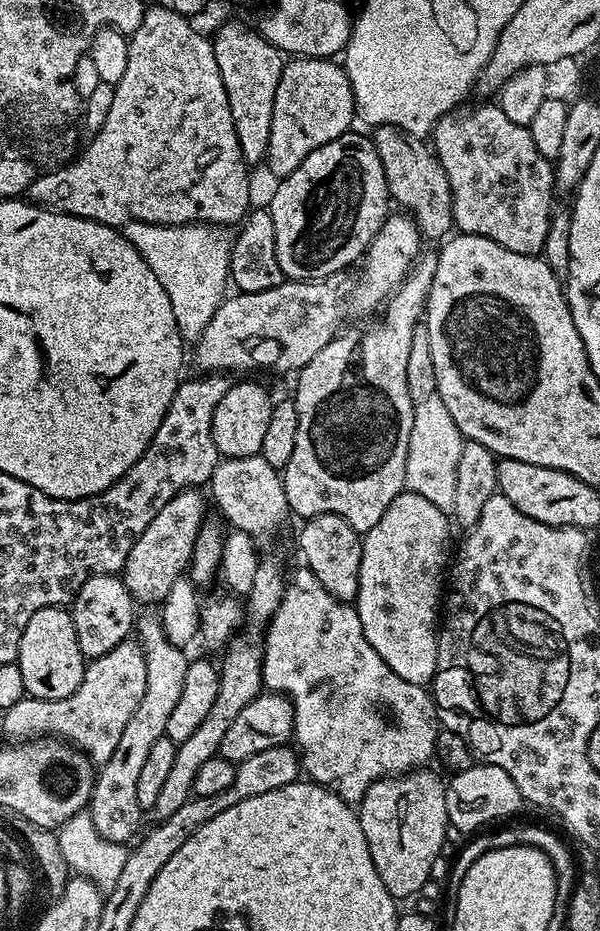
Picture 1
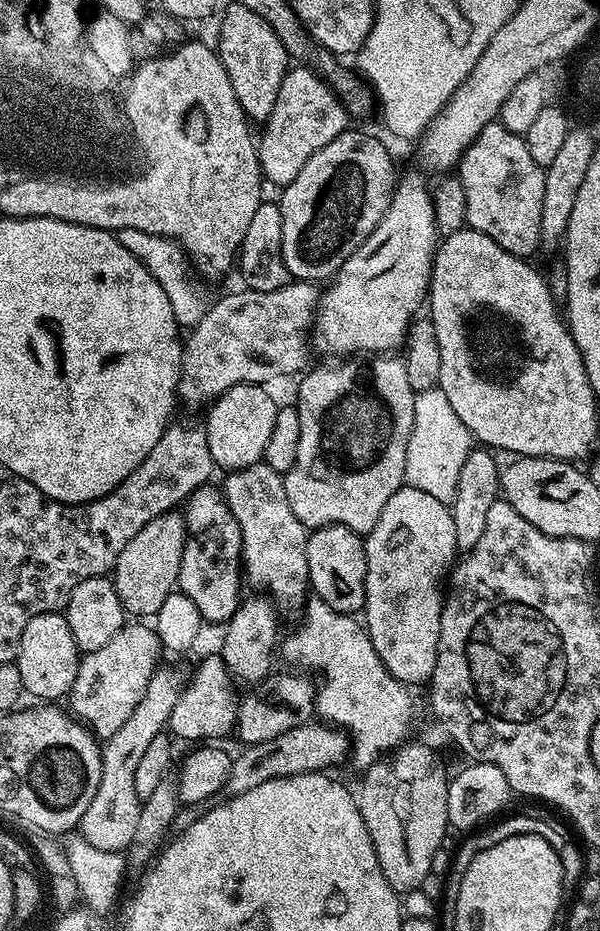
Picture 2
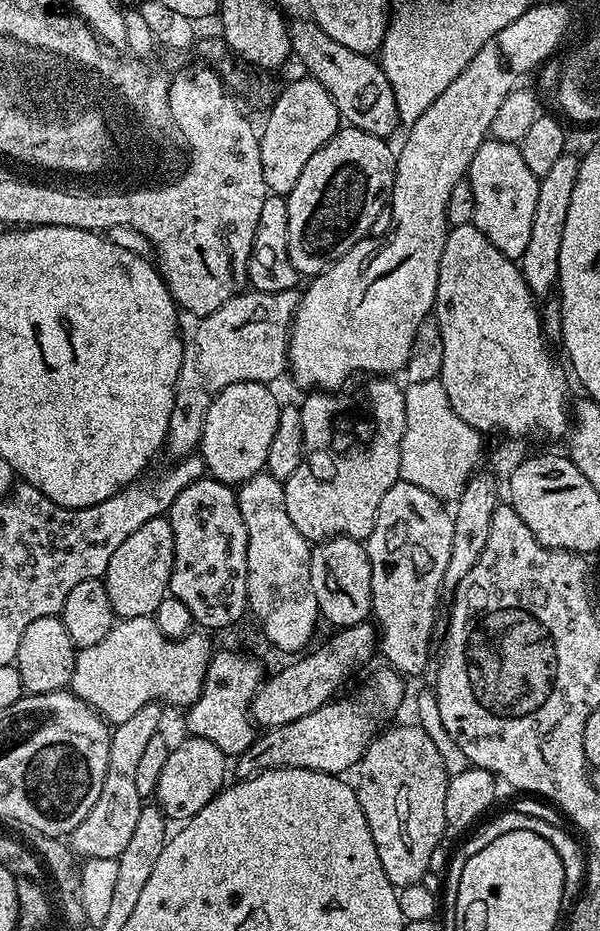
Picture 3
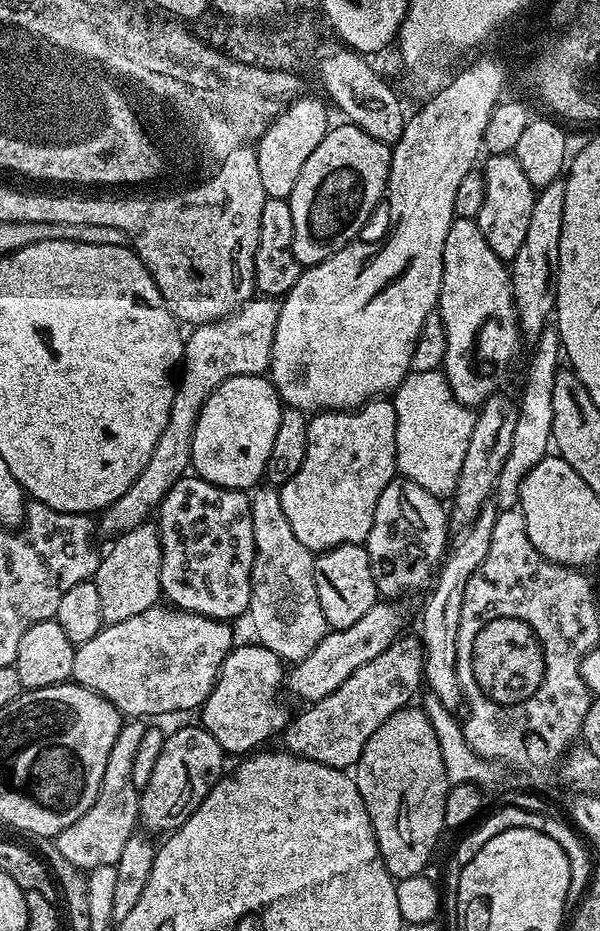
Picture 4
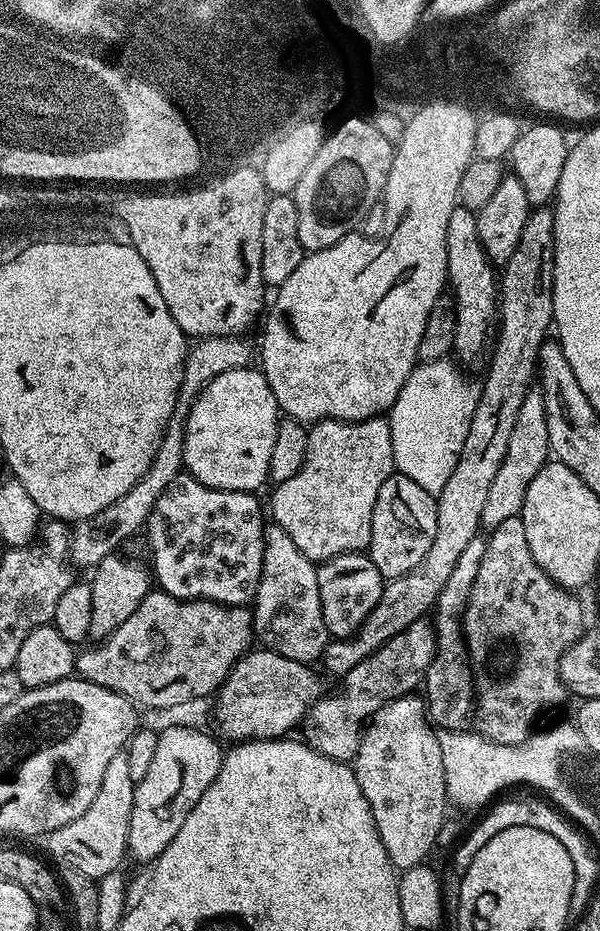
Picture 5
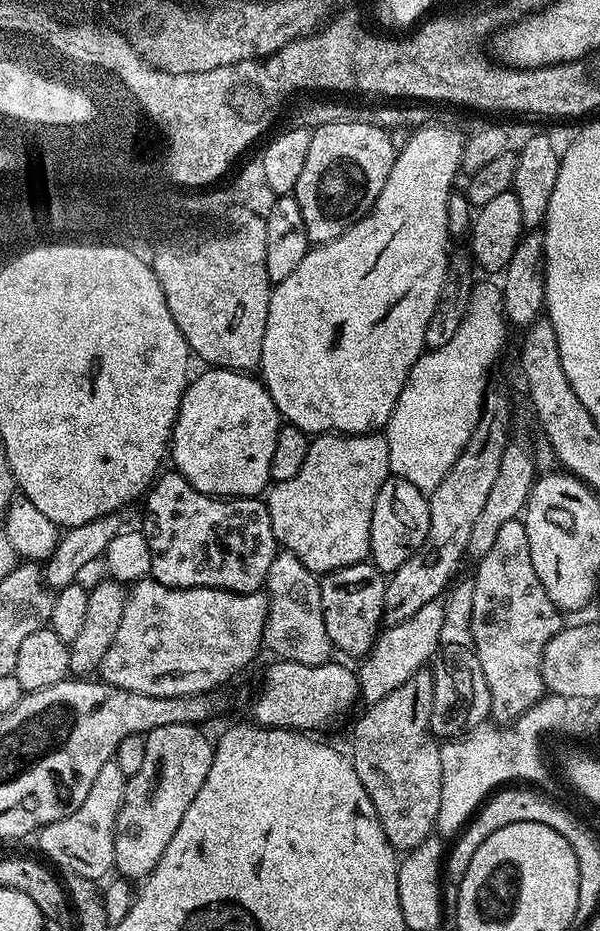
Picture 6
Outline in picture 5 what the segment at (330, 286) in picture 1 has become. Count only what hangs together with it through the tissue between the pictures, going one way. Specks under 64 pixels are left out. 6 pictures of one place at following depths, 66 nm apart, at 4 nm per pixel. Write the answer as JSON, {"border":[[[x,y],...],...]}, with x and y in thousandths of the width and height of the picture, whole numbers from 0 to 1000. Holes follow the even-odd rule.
{"border":[[[405,360],[397,361],[343,361],[325,366],[327,369],[312,375],[307,383],[307,401],[300,407],[300,422],[293,425],[293,435],[287,448],[280,451],[280,461],[273,463],[270,475],[263,479],[263,488],[257,488],[257,496],[250,505],[197,539],[183,539],[163,552],[150,552],[150,556],[128,559],[118,564],[120,579],[115,581],[117,600],[128,611],[152,611],[170,599],[188,596],[198,584],[207,584],[227,570],[238,568],[250,556],[250,548],[257,548],[257,539],[263,539],[270,526],[290,518],[308,506],[307,501],[307,452],[313,450],[320,434],[330,423],[363,402],[385,395],[410,395],[422,390],[423,374],[407,366]]]}

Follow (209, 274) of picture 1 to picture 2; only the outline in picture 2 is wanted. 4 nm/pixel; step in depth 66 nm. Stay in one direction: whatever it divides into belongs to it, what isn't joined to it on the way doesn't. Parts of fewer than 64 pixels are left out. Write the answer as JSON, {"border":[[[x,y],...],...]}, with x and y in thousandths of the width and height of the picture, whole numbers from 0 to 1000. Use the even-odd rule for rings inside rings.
{"border":[[[203,245],[192,252],[197,260],[203,260],[203,264],[210,264],[210,269],[217,269],[217,273],[223,273],[223,277],[230,277],[230,281],[237,281],[237,286],[243,286],[243,290],[250,290],[250,294],[263,303],[263,307],[270,307],[270,311],[277,311],[277,320],[283,320],[283,333],[290,333],[290,342],[302,353],[325,352],[327,347],[347,334],[350,327],[348,323],[340,323],[340,314],[327,306],[328,298],[298,261],[277,253],[243,251],[243,247],[228,245]]]}

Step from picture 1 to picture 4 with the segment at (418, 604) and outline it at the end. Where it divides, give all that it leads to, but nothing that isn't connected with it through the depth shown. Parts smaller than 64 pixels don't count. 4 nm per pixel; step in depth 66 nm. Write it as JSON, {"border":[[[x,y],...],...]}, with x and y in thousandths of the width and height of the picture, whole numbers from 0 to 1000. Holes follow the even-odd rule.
{"border":[[[672,513],[652,516],[630,535],[623,561],[610,581],[628,637],[640,642],[667,642],[678,636],[712,633],[750,584],[750,554],[735,534],[703,526]]]}

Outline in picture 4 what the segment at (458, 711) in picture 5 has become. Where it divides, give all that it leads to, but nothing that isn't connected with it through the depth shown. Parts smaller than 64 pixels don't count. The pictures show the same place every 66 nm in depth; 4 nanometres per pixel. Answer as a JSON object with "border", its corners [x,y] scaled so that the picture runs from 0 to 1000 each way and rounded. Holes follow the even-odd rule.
{"border":[[[825,540],[807,541],[800,551],[787,557],[787,562],[765,573],[767,577],[752,581],[725,615],[723,626],[712,637],[715,640],[707,644],[707,654],[700,657],[697,682],[707,693],[705,734],[712,742],[723,744],[750,766],[758,766],[762,760],[768,759],[773,750],[760,719],[760,686],[763,664],[770,664],[770,638],[777,638],[777,625],[783,625],[783,617],[797,612],[797,608],[810,600],[817,591],[817,577],[823,569],[828,549]]]}

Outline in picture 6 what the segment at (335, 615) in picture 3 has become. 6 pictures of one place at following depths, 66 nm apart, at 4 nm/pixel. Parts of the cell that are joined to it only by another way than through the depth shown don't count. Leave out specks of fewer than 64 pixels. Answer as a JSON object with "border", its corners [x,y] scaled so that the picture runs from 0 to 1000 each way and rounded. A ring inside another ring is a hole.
{"border":[[[608,604],[603,606],[592,606],[590,608],[577,608],[575,610],[565,610],[555,614],[538,615],[537,622],[533,623],[533,641],[537,642],[537,664],[543,664],[543,681],[550,681],[550,690],[553,691],[555,697],[562,701],[575,700],[580,705],[593,705],[592,707],[605,707],[612,705],[627,692],[627,684],[633,682],[637,678],[637,667],[640,664],[640,639],[643,638],[643,619],[642,615],[635,614],[625,606],[618,604]]]}

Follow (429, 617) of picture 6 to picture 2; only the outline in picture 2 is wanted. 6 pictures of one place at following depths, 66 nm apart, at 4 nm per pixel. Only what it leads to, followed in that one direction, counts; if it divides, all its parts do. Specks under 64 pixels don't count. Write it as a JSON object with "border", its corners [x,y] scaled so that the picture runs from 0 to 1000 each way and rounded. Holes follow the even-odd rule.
{"border":[[[515,776],[490,784],[477,784],[477,788],[463,788],[463,793],[447,797],[412,800],[400,807],[403,808],[398,811],[388,813],[378,840],[363,852],[372,859],[407,853],[412,849],[450,839],[452,836],[550,827],[550,824],[578,815],[583,796],[578,785],[545,776]]]}

